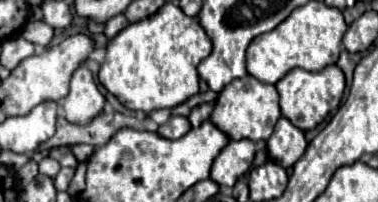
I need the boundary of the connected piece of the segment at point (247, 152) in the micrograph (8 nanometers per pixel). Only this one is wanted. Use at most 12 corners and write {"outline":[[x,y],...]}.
{"outline":[[231,140],[211,166],[211,180],[233,186],[251,166],[255,144]]}

